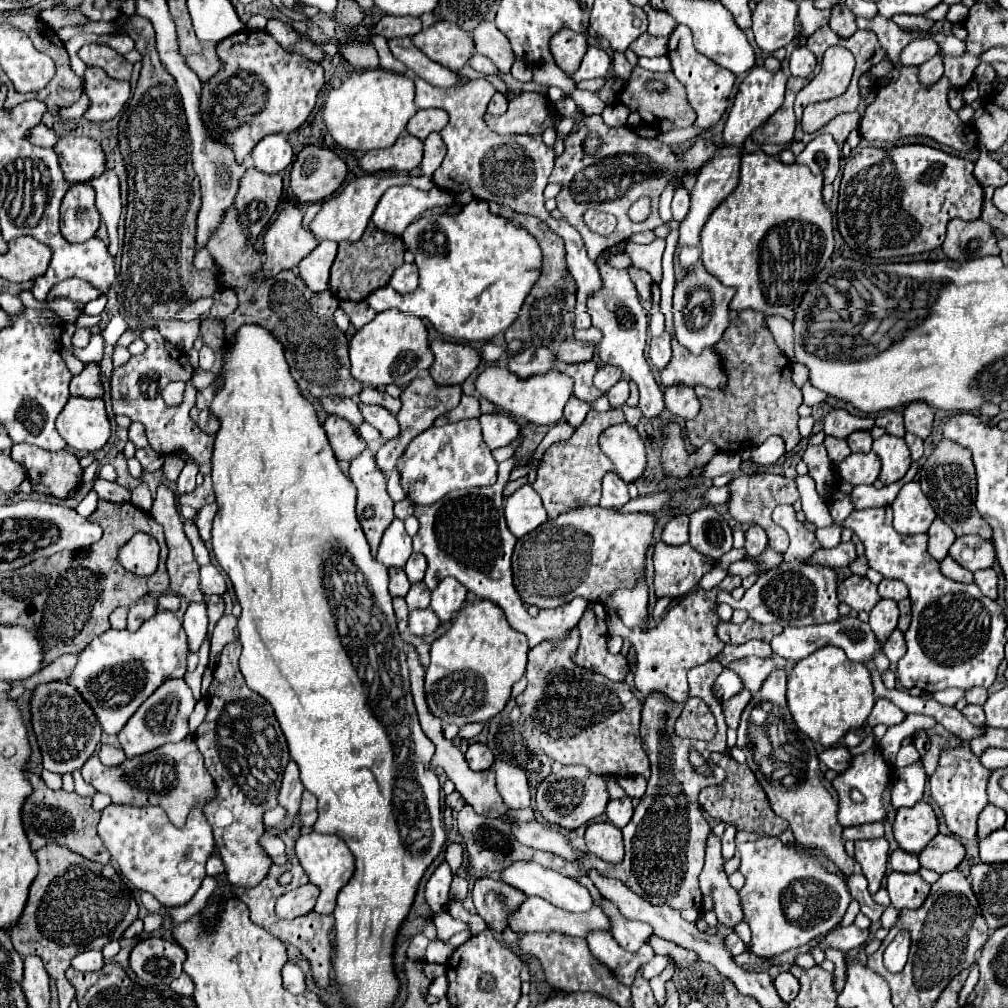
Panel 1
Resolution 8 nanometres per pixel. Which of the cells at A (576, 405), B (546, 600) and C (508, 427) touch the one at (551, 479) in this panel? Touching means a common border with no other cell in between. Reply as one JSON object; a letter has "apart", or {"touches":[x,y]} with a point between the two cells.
{"A":{"touches":[584,419]},"B":{"touches":[572,509]},"C":"apart"}

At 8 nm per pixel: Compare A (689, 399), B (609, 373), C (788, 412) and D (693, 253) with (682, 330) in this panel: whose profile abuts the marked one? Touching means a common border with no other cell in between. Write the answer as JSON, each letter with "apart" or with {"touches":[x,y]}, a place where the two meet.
{"A":"apart","B":"apart","C":{"touches":[722,335]},"D":{"touches":[691,265]}}

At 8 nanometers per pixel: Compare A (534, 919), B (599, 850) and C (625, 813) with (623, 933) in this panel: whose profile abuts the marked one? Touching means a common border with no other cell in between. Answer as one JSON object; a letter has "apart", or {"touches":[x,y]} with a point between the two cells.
{"A":{"touches":[606,915]},"B":"apart","C":"apart"}

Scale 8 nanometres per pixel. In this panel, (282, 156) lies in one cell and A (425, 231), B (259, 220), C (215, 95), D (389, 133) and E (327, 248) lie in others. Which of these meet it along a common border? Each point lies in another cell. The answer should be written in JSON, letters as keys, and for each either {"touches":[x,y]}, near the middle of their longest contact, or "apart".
{"A":"apart","B":{"touches":[262,171]},"C":{"touches":[261,140]},"D":"apart","E":"apart"}

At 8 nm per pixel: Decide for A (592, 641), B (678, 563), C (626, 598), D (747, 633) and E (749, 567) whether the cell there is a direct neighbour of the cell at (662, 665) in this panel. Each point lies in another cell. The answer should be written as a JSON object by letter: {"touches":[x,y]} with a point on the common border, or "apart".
{"A":{"touches":[606,624]},"B":{"touches":[687,592]},"C":{"touches":[629,626]},"D":{"touches":[717,636]},"E":{"touches":[735,574]}}

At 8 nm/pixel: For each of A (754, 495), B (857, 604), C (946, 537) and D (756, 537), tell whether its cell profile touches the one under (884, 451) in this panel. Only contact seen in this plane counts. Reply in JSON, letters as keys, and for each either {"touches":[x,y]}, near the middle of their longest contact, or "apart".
{"A":"apart","B":"apart","C":"apart","D":"apart"}

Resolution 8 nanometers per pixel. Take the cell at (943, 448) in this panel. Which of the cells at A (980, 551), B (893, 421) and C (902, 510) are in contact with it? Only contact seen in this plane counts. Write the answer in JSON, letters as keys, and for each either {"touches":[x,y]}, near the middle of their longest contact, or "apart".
{"A":{"touches":[975,534]},"B":"apart","C":{"touches":[926,497]}}

